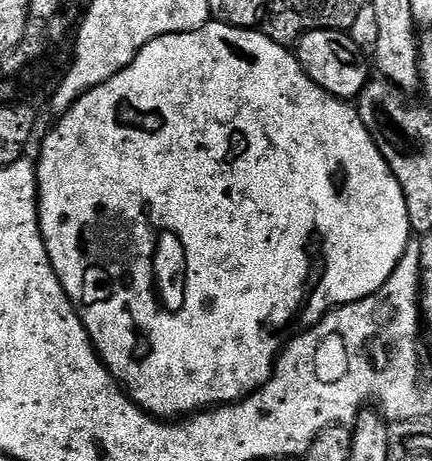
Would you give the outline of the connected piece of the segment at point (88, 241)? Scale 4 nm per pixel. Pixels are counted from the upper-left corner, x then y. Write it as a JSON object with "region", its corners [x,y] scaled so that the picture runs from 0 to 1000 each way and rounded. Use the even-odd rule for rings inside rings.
{"region":[[[491,43],[491,46],[486,46],[486,48],[481,48],[481,50],[479,50],[479,54],[477,54],[477,56],[470,56],[470,59],[465,59],[465,63],[463,63],[463,65],[449,65],[449,67],[447,67],[447,69],[428,69],[428,72],[426,72],[426,74],[394,74],[394,76],[391,76],[391,78],[373,78],[373,80],[370,80],[370,82],[366,82],[366,85],[363,85],[363,87],[354,87],[354,89],[352,89],[352,91],[347,91],[347,93],[345,93],[345,95],[336,95],[336,104],[326,104],[326,113],[324,113],[324,115],[322,115],[322,119],[319,119],[319,121],[317,121],[317,124],[313,124],[313,126],[310,126],[310,128],[308,128],[308,132],[306,132],[306,134],[303,134],[303,137],[301,137],[301,139],[299,139],[299,141],[296,141],[296,143],[292,143],[292,145],[289,145],[289,150],[287,150],[287,152],[282,152],[282,154],[280,154],[280,156],[271,156],[271,165],[262,165],[262,167],[259,167],[259,169],[255,169],[255,174],[250,174],[250,178],[245,178],[245,180],[243,180],[243,182],[234,182],[234,184],[231,184],[231,187],[227,187],[227,189],[225,189],[225,191],[215,191],[215,193],[213,193],[213,195],[208,195],[208,197],[206,197],[206,200],[197,200],[197,202],[194,202],[194,204],[192,204],[192,206],[190,206],[190,208],[185,208],[185,210],[183,210],[183,215],[181,215],[181,217],[178,217],[178,219],[176,219],[176,221],[171,221],[171,223],[169,223],[169,228],[164,228],[164,232],[160,232],[160,234],[157,234],[157,236],[155,236],[155,241],[150,241],[150,245],[146,245],[146,249],[144,249],[144,252],[141,252],[141,254],[139,254],[139,256],[137,256],[137,258],[134,258],[134,265],[137,265],[137,273],[127,273],[127,275],[123,275],[123,278],[120,278],[120,282],[118,282],[118,284],[113,284],[113,286],[111,286],[111,291],[109,291],[109,302],[104,302],[104,304],[102,304],[102,308],[100,308],[100,319],[95,319],[95,321],[93,321],[93,325],[90,325],[90,343],[88,343],[88,341],[86,341],[86,375],[88,375],[88,380],[90,380],[90,492],[93,492],[93,495],[95,495],[95,512],[97,512],[97,514],[100,514],[100,527],[102,527],[102,529],[104,529],[104,538],[106,538],[106,540],[109,540],[109,553],[111,553],[111,555],[113,555],[113,564],[116,564],[116,566],[118,566],[118,579],[120,579],[120,581],[123,581],[123,590],[132,590],[132,607],[134,607],[134,610],[137,610],[137,614],[139,614],[139,616],[141,616],[141,625],[150,625],[150,633],[153,633],[153,636],[155,636],[155,640],[157,640],[157,642],[160,642],[160,651],[162,651],[162,653],[164,653],[164,655],[167,655],[167,657],[169,657],[169,662],[174,662],[174,675],[178,675],[178,679],[183,679],[183,692],[188,692],[188,694],[190,694],[190,698],[192,698],[192,709],[194,709],[194,711],[197,711],[197,714],[199,714],[199,716],[201,716],[201,725],[204,725],[204,729],[208,729],[208,731],[211,731],[211,746],[213,746],[213,751],[218,751],[218,753],[220,753],[220,761],[225,761],[225,764],[227,764],[227,768],[229,768],[229,777],[231,777],[231,781],[234,781],[234,783],[236,783],[236,785],[238,785],[238,792],[241,792],[241,794],[245,794],[245,796],[248,796],[248,800],[250,800],[250,803],[255,803],[255,807],[257,807],[257,811],[259,811],[259,816],[264,816],[264,818],[266,818],[266,826],[269,826],[269,829],[273,829],[273,831],[275,831],[275,835],[278,835],[278,837],[282,837],[282,839],[285,839],[285,844],[287,844],[287,846],[292,846],[292,848],[294,848],[294,861],[299,861],[299,863],[306,863],[306,866],[308,866],[308,870],[310,870],[310,872],[313,872],[313,874],[317,874],[317,879],[322,879],[322,881],[324,881],[324,883],[326,883],[326,887],[329,887],[329,889],[338,889],[338,892],[340,892],[340,896],[343,896],[343,898],[350,898],[350,900],[352,900],[352,902],[356,902],[356,905],[359,905],[359,907],[363,907],[363,909],[370,909],[370,911],[414,911],[414,909],[421,909],[421,907],[424,907],[424,905],[426,905],[426,902],[449,902],[449,900],[454,900],[454,898],[458,898],[458,896],[463,896],[463,894],[468,894],[468,892],[472,892],[472,889],[486,889],[486,887],[491,887],[491,885],[495,885],[495,883],[500,883],[500,881],[521,881],[521,879],[528,879],[528,876],[532,876],[532,874],[537,874],[537,872],[556,872],[556,868],[558,868],[558,866],[560,866],[560,863],[572,863],[572,861],[576,861],[576,859],[579,859],[579,857],[581,857],[581,852],[583,852],[583,850],[586,850],[586,848],[590,848],[590,846],[602,846],[602,842],[606,842],[606,839],[609,839],[609,835],[611,835],[611,833],[616,833],[616,831],[618,831],[618,826],[623,826],[623,822],[627,822],[627,807],[630,807],[630,803],[634,803],[634,800],[637,800],[637,781],[639,781],[639,777],[644,777],[644,774],[646,774],[646,770],[648,770],[648,768],[653,768],[653,766],[655,766],[655,755],[657,755],[657,751],[662,751],[662,748],[664,748],[664,744],[667,744],[667,740],[669,740],[669,735],[671,735],[671,733],[674,733],[674,731],[676,731],[676,729],[681,729],[681,727],[688,727],[688,725],[697,725],[697,722],[701,722],[701,718],[704,718],[704,716],[708,716],[708,714],[713,714],[713,711],[718,711],[718,709],[722,709],[722,707],[731,707],[731,703],[734,703],[734,701],[736,701],[736,698],[738,698],[738,696],[743,696],[743,692],[745,692],[745,690],[750,690],[750,688],[752,688],[752,683],[755,683],[755,681],[757,681],[757,679],[762,679],[762,677],[764,677],[764,675],[771,675],[771,672],[782,672],[782,670],[785,670],[785,666],[787,666],[787,664],[806,664],[806,662],[808,662],[808,659],[817,659],[817,657],[819,657],[819,655],[824,655],[824,653],[826,653],[826,651],[836,651],[836,649],[838,649],[838,646],[850,646],[850,644],[854,644],[854,642],[856,642],[856,640],[859,640],[859,638],[868,638],[868,636],[870,636],[870,633],[875,633],[875,631],[877,631],[877,629],[880,629],[880,627],[882,627],[882,623],[884,623],[884,620],[887,620],[887,618],[889,618],[889,616],[894,616],[894,612],[896,612],[896,610],[898,610],[898,607],[900,607],[900,599],[910,599],[910,590],[912,590],[912,588],[914,588],[914,584],[917,584],[917,581],[919,581],[919,573],[921,573],[921,570],[924,570],[924,566],[926,566],[926,564],[928,564],[928,555],[931,555],[931,553],[933,553],[933,551],[935,551],[935,547],[938,547],[938,544],[940,544],[940,542],[942,542],[942,529],[944,529],[944,525],[949,525],[949,523],[954,523],[954,516],[956,516],[956,501],[954,501],[954,497],[951,497],[951,488],[949,488],[949,486],[947,486],[947,460],[944,460],[944,458],[942,458],[942,453],[940,453],[940,451],[938,451],[938,425],[935,425],[935,423],[933,423],[933,419],[931,419],[931,416],[928,416],[928,399],[919,399],[919,382],[910,382],[910,373],[907,373],[907,371],[905,371],[905,367],[903,367],[903,364],[900,364],[900,356],[898,356],[898,354],[896,354],[896,349],[894,349],[894,347],[891,347],[891,338],[882,338],[882,330],[880,330],[880,328],[877,328],[877,323],[875,323],[875,321],[873,321],[873,312],[863,312],[863,304],[861,304],[861,302],[859,302],[859,297],[856,297],[856,295],[854,295],[854,286],[852,286],[852,284],[850,284],[850,280],[847,280],[847,278],[845,278],[845,269],[836,269],[836,252],[833,252],[833,249],[831,249],[831,241],[829,241],[829,236],[824,236],[824,232],[822,232],[822,230],[819,230],[819,228],[815,228],[815,223],[813,223],[813,221],[810,221],[810,219],[803,219],[803,217],[796,217],[796,215],[789,215],[789,213],[773,213],[773,208],[769,208],[769,204],[764,204],[764,202],[762,202],[762,200],[752,200],[752,191],[743,191],[743,189],[741,189],[741,187],[738,187],[738,184],[734,184],[734,182],[731,182],[731,180],[729,180],[729,178],[727,178],[727,176],[725,176],[725,171],[722,171],[722,169],[720,169],[720,167],[715,167],[715,165],[713,165],[713,163],[711,163],[711,161],[708,161],[708,158],[706,158],[706,154],[701,154],[701,150],[699,150],[699,148],[697,148],[697,139],[694,139],[694,137],[692,137],[692,128],[690,128],[690,124],[685,124],[685,119],[683,119],[683,117],[681,117],[681,115],[676,115],[676,111],[674,111],[674,108],[671,108],[671,106],[667,106],[667,102],[660,102],[660,100],[655,100],[655,98],[653,98],[653,95],[650,95],[650,93],[648,93],[648,91],[634,91],[634,87],[630,87],[630,85],[627,85],[627,82],[625,82],[625,80],[623,80],[623,78],[620,78],[620,76],[618,76],[618,74],[616,74],[616,69],[602,69],[602,67],[600,67],[600,65],[597,65],[597,63],[590,63],[590,61],[565,61],[565,59],[558,59],[558,56],[523,56],[523,52],[519,52],[519,50],[516,50],[516,48],[502,48],[502,46],[495,46],[495,43]],[[590,282],[646,282],[646,284],[641,284],[641,286],[639,286],[639,291],[637,291],[637,308],[634,308],[634,304],[632,304],[632,302],[627,302],[627,299],[616,299],[616,295],[613,295],[613,293],[609,293],[609,291],[597,291],[597,286],[595,286],[595,284],[590,284]]]}

